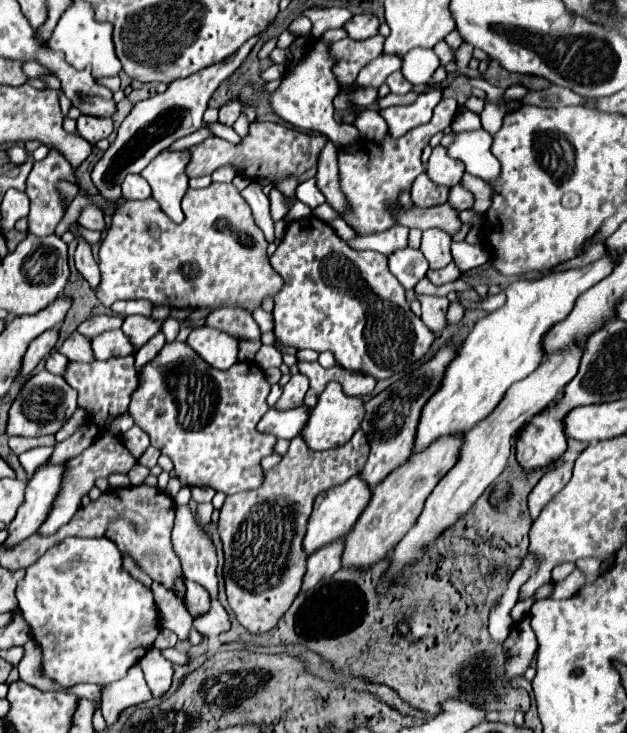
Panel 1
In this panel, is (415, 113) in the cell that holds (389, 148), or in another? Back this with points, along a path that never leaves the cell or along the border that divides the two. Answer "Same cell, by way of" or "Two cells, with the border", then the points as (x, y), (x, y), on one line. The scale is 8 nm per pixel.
Two cells, with the border (388, 135), (398, 139), (410, 130), (427, 124), (433, 116), (434, 108), (436, 108), (443, 97)

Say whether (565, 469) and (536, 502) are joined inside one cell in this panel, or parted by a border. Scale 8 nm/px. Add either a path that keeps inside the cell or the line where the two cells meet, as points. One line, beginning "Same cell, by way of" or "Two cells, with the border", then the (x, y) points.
Same cell, by way of (542, 489)

